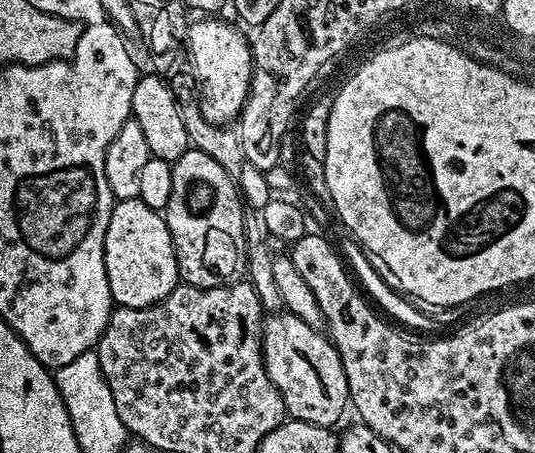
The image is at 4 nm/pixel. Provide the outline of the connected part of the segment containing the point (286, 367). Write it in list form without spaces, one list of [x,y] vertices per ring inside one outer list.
[[[279,312],[264,324],[264,367],[278,388],[284,409],[295,421],[329,428],[350,406],[348,381],[335,346],[321,331],[310,328],[298,316]]]

